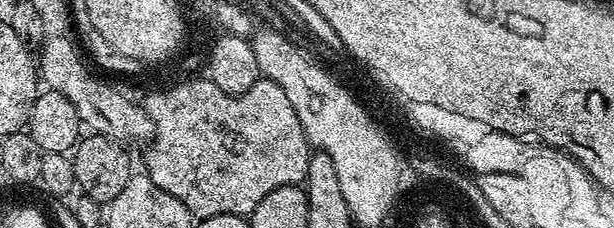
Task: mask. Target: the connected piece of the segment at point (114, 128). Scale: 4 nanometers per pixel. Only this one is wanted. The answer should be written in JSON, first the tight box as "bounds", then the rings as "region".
{"bounds":[37,35,154,143],"region":[[[63,35],[46,36],[39,49],[41,55],[39,53],[37,57],[38,74],[44,86],[66,95],[67,99],[70,99],[71,103],[74,104],[82,124],[90,132],[115,138],[116,141],[122,143],[130,143],[129,141],[148,142],[152,138],[154,125],[151,123],[144,106],[138,102],[137,104],[133,103],[117,88],[107,83],[101,83],[93,77],[87,67],[88,62],[85,60],[82,50],[77,45],[76,47],[69,38]]]}

